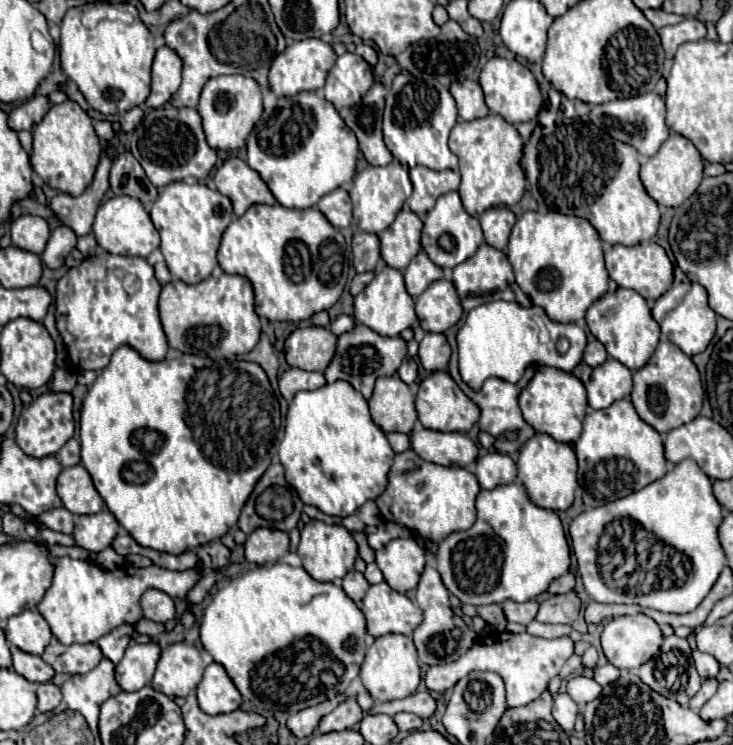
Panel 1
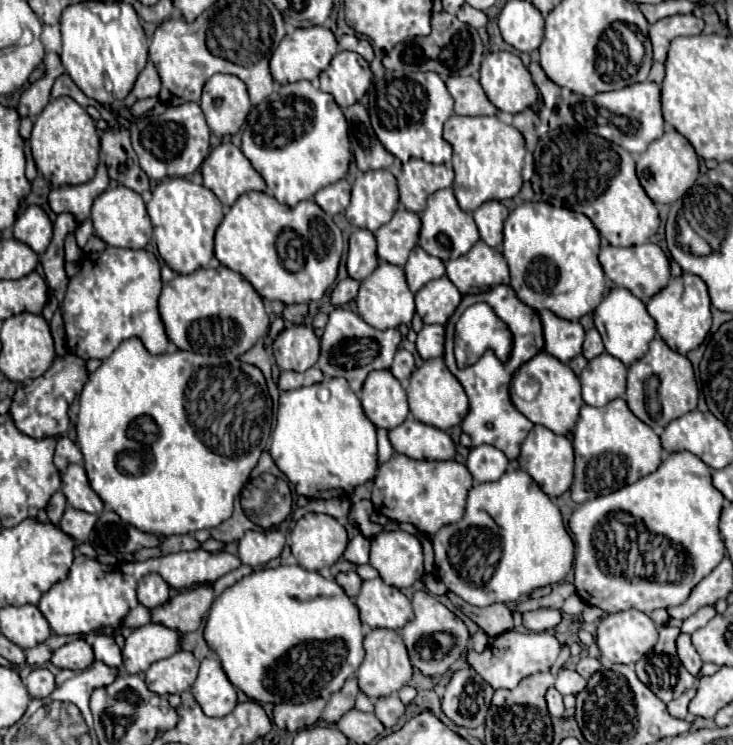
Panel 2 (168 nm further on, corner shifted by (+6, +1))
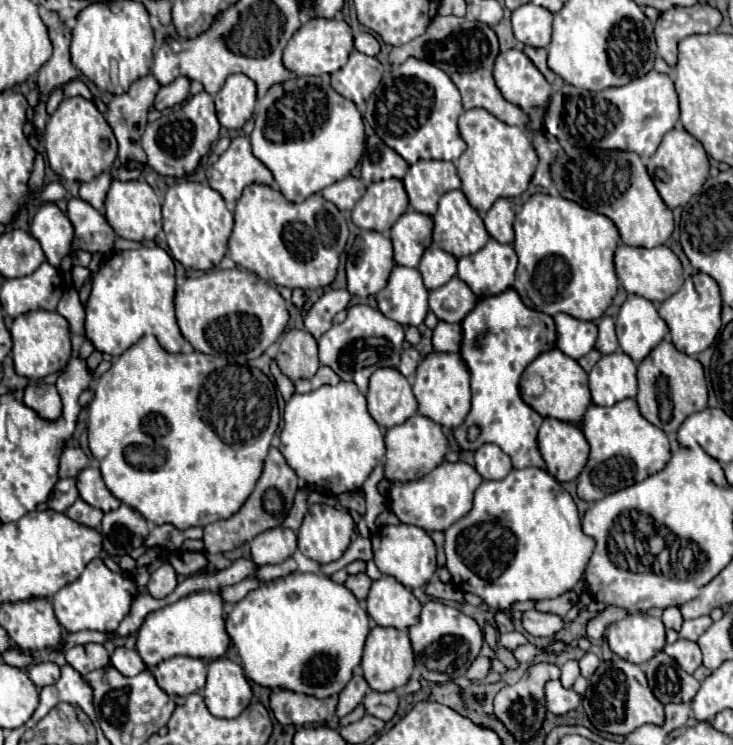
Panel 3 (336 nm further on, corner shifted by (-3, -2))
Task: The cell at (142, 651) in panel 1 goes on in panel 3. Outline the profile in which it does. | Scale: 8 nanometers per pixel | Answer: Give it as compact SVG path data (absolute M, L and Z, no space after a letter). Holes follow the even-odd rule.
M195 591L179 601L149 613L137 631L137 651L145 665L153 669L159 661L175 655L187 655L197 659L219 659L229 647L229 635L223 619L225 601L215 591Z

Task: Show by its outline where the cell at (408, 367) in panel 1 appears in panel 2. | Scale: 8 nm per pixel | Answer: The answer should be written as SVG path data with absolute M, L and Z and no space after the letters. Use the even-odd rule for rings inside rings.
M398 350L398 354L394 356L394 364L392 364L390 372L406 386L410 374L414 372L414 356L408 350Z

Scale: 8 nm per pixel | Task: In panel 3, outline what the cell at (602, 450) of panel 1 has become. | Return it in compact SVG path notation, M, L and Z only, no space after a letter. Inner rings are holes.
M623 399L613 407L591 405L583 417L583 433L591 445L591 453L585 469L575 481L579 499L589 503L631 487L635 481L647 479L663 469L671 457L667 435L639 413L635 399Z

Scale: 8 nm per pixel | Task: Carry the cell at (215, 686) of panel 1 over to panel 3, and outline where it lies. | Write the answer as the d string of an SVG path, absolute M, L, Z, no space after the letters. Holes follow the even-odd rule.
M225 657L209 663L207 685L201 693L211 715L221 719L233 719L241 715L253 697L243 669Z

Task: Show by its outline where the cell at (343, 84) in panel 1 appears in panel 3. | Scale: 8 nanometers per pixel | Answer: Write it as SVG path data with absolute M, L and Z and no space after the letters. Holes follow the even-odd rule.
M353 49L349 61L331 75L331 87L353 103L363 105L379 85L381 75L383 65L375 57L363 55Z

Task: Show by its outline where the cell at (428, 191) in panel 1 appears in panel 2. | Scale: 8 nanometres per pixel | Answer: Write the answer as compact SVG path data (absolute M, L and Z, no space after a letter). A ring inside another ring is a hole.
M412 158L402 166L398 176L400 188L400 202L406 210L420 214L426 208L426 198L442 188L452 186L454 170L446 168L444 164L428 164L424 160Z

